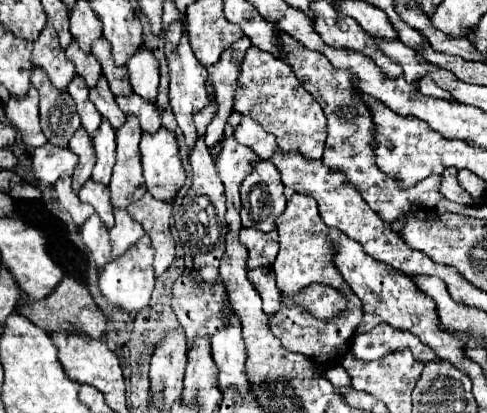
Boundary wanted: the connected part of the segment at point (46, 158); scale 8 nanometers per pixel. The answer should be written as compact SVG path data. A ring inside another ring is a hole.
M45 144L33 152L33 174L45 186L53 186L63 174L73 174L77 156L69 148Z

